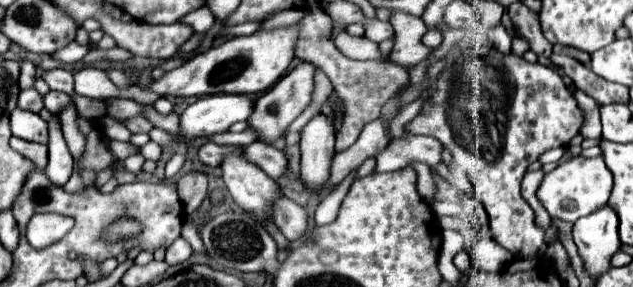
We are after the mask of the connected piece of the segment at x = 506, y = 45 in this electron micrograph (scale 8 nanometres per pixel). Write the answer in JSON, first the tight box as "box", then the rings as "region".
{"box":[488,23,512,53],"region":[[[502,23],[496,25],[496,27],[492,27],[492,29],[488,29],[488,39],[490,39],[492,47],[498,49],[500,53],[510,53],[510,51],[512,51],[512,49],[510,49],[512,37],[510,37],[508,31],[502,27]]]}

